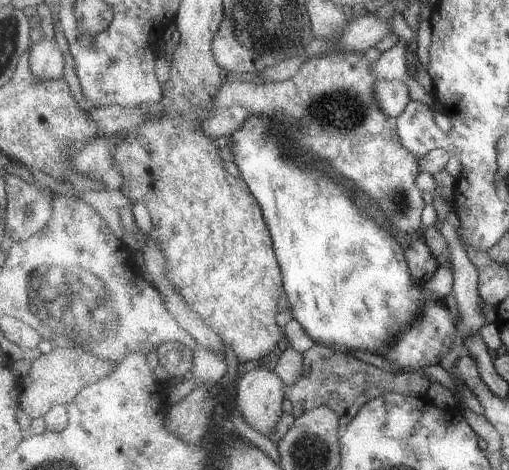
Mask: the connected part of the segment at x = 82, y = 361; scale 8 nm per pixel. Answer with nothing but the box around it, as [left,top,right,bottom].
[19,346,117,419]

